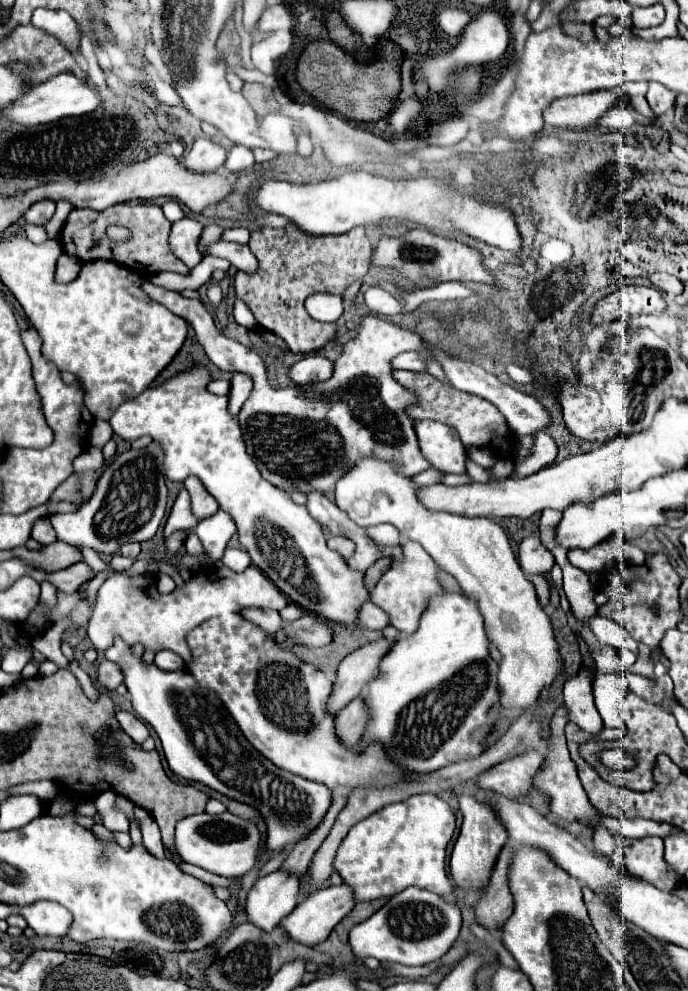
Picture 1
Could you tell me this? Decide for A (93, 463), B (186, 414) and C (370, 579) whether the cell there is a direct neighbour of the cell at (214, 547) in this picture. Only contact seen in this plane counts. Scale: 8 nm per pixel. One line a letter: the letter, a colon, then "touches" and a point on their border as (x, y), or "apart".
A: apart
B: touches (232, 518)
C: apart

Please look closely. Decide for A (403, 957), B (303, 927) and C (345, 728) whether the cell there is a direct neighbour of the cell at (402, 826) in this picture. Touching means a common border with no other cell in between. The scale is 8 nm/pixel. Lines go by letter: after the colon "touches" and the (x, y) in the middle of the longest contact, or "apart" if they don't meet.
A: touches (419, 887)
B: touches (352, 890)
C: apart

